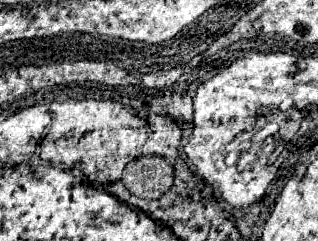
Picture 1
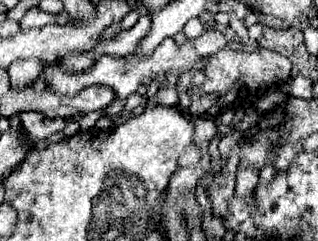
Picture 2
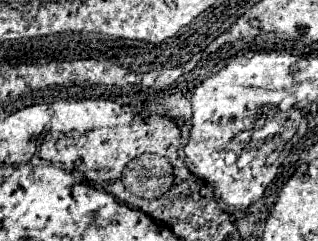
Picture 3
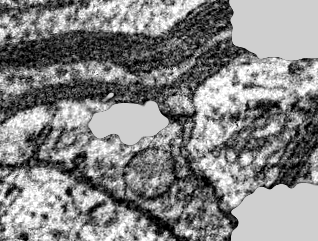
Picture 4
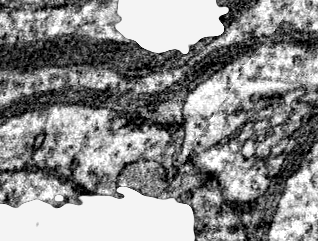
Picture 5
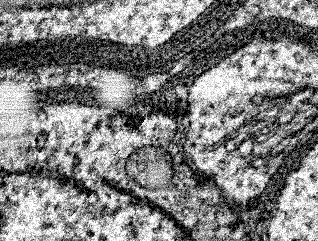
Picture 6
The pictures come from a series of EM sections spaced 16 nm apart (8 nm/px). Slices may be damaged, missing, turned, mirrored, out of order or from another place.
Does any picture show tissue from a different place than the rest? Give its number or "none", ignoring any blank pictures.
2

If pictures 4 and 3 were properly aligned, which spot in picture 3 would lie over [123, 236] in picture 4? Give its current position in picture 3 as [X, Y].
[125, 237]

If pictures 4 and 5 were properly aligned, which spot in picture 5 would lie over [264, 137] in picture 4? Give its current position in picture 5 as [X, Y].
[268, 129]

